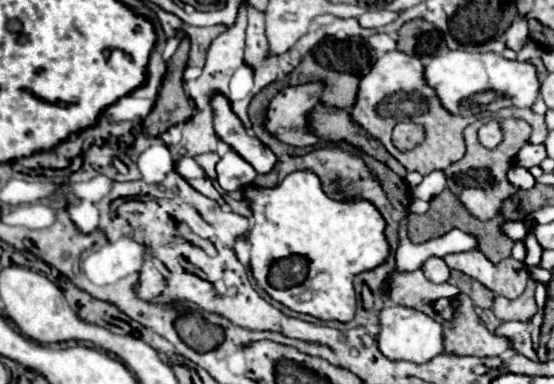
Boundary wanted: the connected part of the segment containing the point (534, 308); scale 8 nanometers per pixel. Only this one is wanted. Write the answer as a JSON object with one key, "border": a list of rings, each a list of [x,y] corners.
{"border":[[[530,279],[526,291],[518,299],[510,301],[506,297],[496,297],[492,307],[494,315],[500,321],[522,321],[522,323],[530,321],[538,313],[538,305],[534,301],[534,289],[536,289],[536,281]]]}

